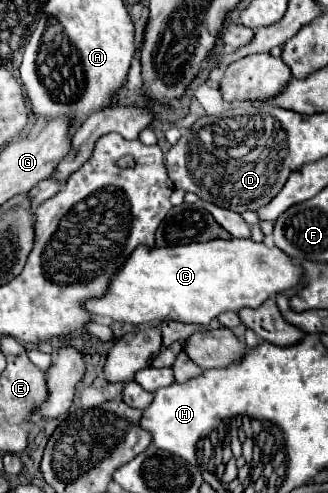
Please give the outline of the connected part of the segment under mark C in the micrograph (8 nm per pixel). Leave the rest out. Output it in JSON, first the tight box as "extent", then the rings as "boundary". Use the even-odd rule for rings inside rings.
{"extent":[83,239,303,325],"boundary":[[[215,239],[175,247],[139,245],[131,253],[131,259],[113,275],[105,295],[83,301],[83,307],[87,307],[91,315],[131,325],[171,319],[207,325],[225,311],[259,307],[265,299],[295,287],[301,275],[303,269],[281,249],[255,243],[253,239]]]}

